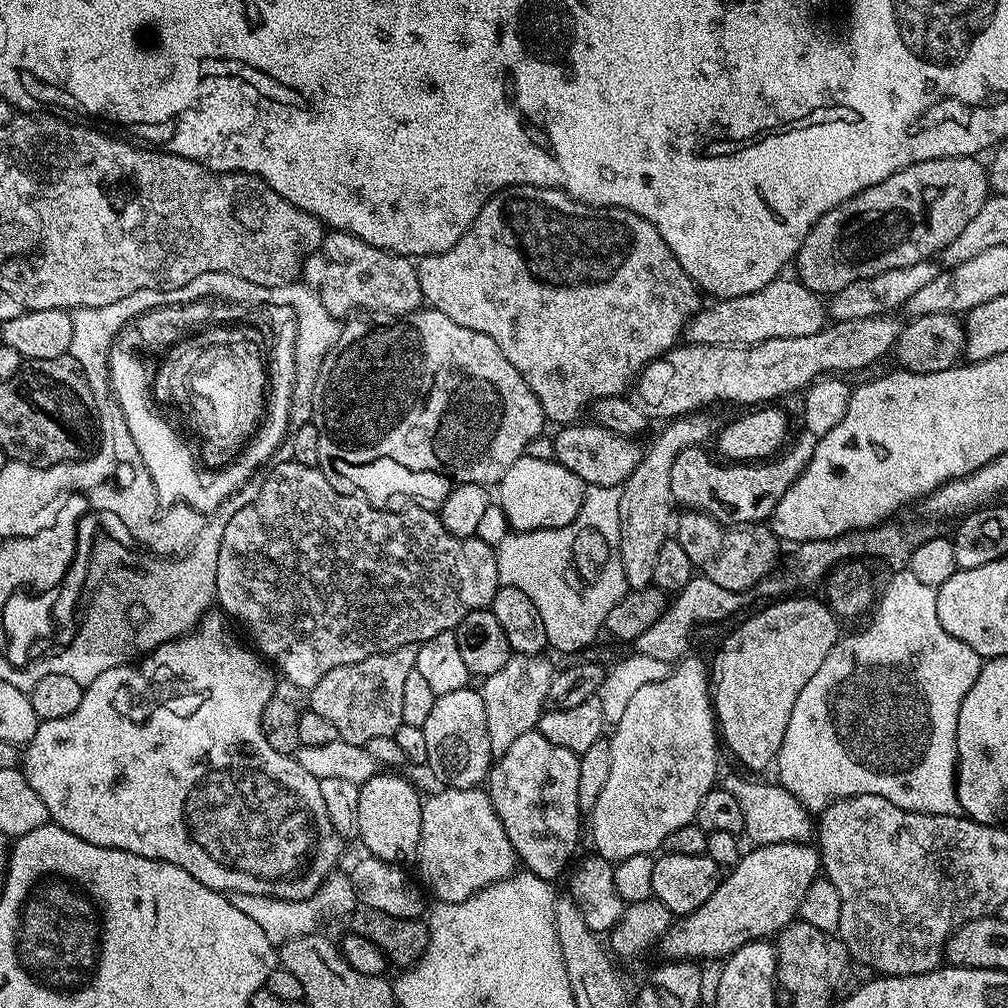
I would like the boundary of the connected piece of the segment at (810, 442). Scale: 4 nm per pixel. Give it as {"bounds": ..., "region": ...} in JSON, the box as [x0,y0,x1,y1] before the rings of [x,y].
{"bounds":[670,430,817,526],"region":[[[806,430],[801,431],[801,436],[796,441],[792,440],[779,455],[767,462],[721,462],[719,459],[711,460],[703,452],[703,447],[684,448],[682,454],[678,454],[678,458],[674,458],[674,466],[670,470],[670,490],[673,501],[677,505],[684,504],[680,506],[685,509],[713,516],[715,520],[725,526],[759,524],[767,521],[778,506],[778,502],[782,502],[782,494],[786,494],[786,490],[790,490],[790,486],[800,477],[802,470],[806,470],[816,449],[817,439],[814,434],[810,434]]]}

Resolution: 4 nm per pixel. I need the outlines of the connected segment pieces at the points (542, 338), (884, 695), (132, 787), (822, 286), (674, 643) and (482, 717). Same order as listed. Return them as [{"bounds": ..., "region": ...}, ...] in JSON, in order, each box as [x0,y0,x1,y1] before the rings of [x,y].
[{"bounds":[416,184,702,426],"region":[[[519,184],[513,188],[503,188],[501,192],[495,192],[482,206],[478,218],[442,254],[433,256],[421,256],[416,264],[418,274],[418,286],[424,295],[423,303],[430,308],[437,308],[450,322],[458,322],[458,326],[466,326],[466,330],[478,330],[478,334],[486,334],[486,338],[494,338],[498,350],[510,358],[510,366],[522,374],[526,386],[538,398],[538,402],[544,411],[545,421],[556,423],[556,426],[575,424],[585,415],[586,409],[593,400],[598,398],[610,398],[611,396],[625,395],[633,387],[634,381],[640,372],[651,360],[657,360],[677,347],[682,333],[687,329],[689,320],[700,311],[702,307],[701,293],[696,283],[682,270],[678,258],[666,246],[666,238],[658,234],[658,230],[646,218],[634,214],[625,208],[593,208],[591,204],[583,204],[559,192],[557,188],[539,188],[529,184]]]},{"bounds":[718,570,982,845],"region":[[[896,570],[891,573],[888,585],[883,585],[878,596],[878,603],[871,613],[872,621],[868,628],[856,632],[853,636],[845,635],[837,640],[836,645],[826,654],[826,662],[822,662],[822,670],[802,686],[802,694],[798,694],[798,702],[794,702],[794,710],[790,710],[790,726],[786,726],[786,738],[782,738],[780,752],[776,755],[774,768],[780,771],[779,788],[776,784],[759,784],[759,779],[744,776],[724,776],[718,780],[719,787],[726,789],[734,798],[738,798],[738,806],[742,806],[742,818],[744,819],[744,832],[753,841],[753,845],[777,844],[778,842],[794,842],[795,844],[807,841],[808,835],[813,835],[814,820],[808,817],[808,812],[796,800],[801,800],[808,808],[823,810],[834,800],[842,800],[846,796],[861,796],[862,794],[874,794],[894,802],[894,806],[902,806],[911,812],[928,812],[932,816],[955,816],[960,812],[960,803],[956,797],[956,735],[958,734],[958,710],[962,710],[962,698],[970,694],[970,686],[980,673],[982,657],[966,642],[958,642],[946,630],[942,630],[942,622],[938,622],[938,602],[936,601],[936,589],[926,586],[920,579],[914,578],[907,570]]]},{"bounds":[22,610,342,900],"region":[[[209,610],[188,635],[178,640],[167,640],[154,651],[141,655],[135,662],[119,664],[117,668],[98,674],[98,678],[94,678],[94,682],[85,687],[82,703],[78,710],[74,710],[74,714],[37,723],[34,738],[28,741],[22,752],[22,771],[34,794],[46,802],[49,821],[59,828],[70,830],[70,834],[94,846],[126,850],[142,858],[168,860],[174,866],[182,866],[186,874],[198,878],[202,886],[210,886],[216,892],[241,892],[284,900],[311,900],[320,892],[324,880],[337,871],[342,837],[334,830],[330,814],[326,814],[326,801],[322,798],[320,780],[307,770],[302,770],[295,755],[274,750],[274,746],[266,742],[266,734],[262,734],[262,710],[266,710],[266,702],[277,695],[277,673],[251,647],[243,648],[224,629],[224,623],[225,617],[219,611]]]},{"bounds":[794,156,988,294],"region":[[[951,156],[918,162],[898,170],[890,178],[862,190],[845,204],[834,206],[834,210],[822,214],[796,251],[794,269],[800,283],[817,294],[831,294],[840,292],[842,286],[850,286],[850,282],[858,278],[898,270],[898,266],[914,266],[914,262],[932,260],[935,252],[936,255],[943,253],[945,246],[962,234],[962,229],[988,201],[988,174],[985,165],[980,165],[980,162],[975,156]]]},{"bounds":[635,568,789,664],"region":[[[778,568],[775,572],[757,582],[753,589],[748,589],[745,592],[723,589],[722,586],[715,585],[705,576],[695,575],[683,590],[677,593],[677,596],[673,599],[675,601],[673,603],[671,601],[665,607],[664,613],[635,640],[635,651],[642,656],[657,658],[658,661],[666,661],[669,664],[675,663],[689,651],[689,636],[694,626],[724,620],[750,603],[755,597],[772,600],[789,594],[788,572],[783,568]]]},{"bounds":[423,686,494,788],"region":[[[469,686],[454,694],[437,696],[430,718],[423,726],[426,734],[427,771],[430,770],[449,788],[474,788],[483,785],[494,763],[490,734],[486,734],[486,706],[479,691]]]}]

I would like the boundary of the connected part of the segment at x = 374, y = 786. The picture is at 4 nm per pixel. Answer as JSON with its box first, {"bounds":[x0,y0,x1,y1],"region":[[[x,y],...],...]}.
{"bounds":[358,770,422,865],"region":[[[384,770],[371,776],[360,785],[358,794],[358,840],[368,849],[367,855],[384,860],[388,864],[403,865],[417,855],[420,850],[420,831],[422,830],[422,796],[408,780],[391,776]]]}

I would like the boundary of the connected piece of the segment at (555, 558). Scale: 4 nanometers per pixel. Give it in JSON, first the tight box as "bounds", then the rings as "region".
{"bounds":[495,486,626,652],"region":[[[610,486],[585,487],[584,501],[580,507],[580,513],[574,518],[574,522],[561,528],[547,528],[533,532],[512,532],[504,536],[500,544],[495,545],[495,550],[501,585],[509,584],[522,590],[522,594],[526,594],[526,598],[530,598],[530,602],[534,602],[534,606],[538,606],[538,614],[542,614],[542,626],[546,626],[548,648],[552,650],[557,648],[560,652],[580,652],[599,632],[602,632],[604,620],[610,614],[610,610],[614,610],[614,606],[618,606],[618,602],[626,591],[622,558],[620,557],[620,488],[611,488]]]}

